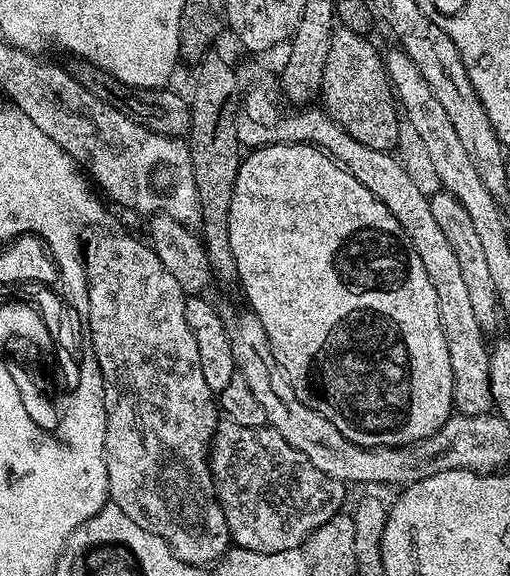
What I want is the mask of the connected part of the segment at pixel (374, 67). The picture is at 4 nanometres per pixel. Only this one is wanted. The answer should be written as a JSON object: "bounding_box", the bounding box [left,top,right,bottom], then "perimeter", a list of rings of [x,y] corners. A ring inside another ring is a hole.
{"bounding_box":[320,28,400,153],"perimeter":[[[335,28],[330,40],[326,66],[322,72],[320,101],[322,97],[323,102],[321,101],[321,104],[324,106],[326,113],[340,127],[344,127],[344,131],[348,131],[348,135],[352,135],[352,139],[364,143],[364,147],[372,147],[376,151],[389,153],[395,148],[393,145],[398,141],[400,109],[396,104],[394,86],[390,83],[390,76],[386,74],[386,62],[383,54],[380,49],[378,53],[377,47],[369,41],[370,39],[369,36],[351,29]]]}

